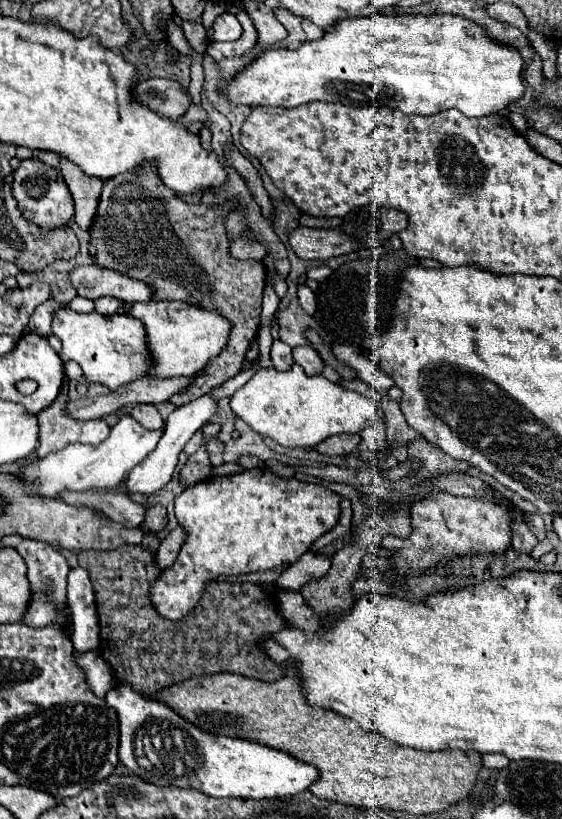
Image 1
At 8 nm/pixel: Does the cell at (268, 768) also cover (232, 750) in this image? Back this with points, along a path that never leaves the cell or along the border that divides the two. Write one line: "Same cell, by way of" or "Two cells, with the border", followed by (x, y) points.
Same cell, by way of (251, 754)

